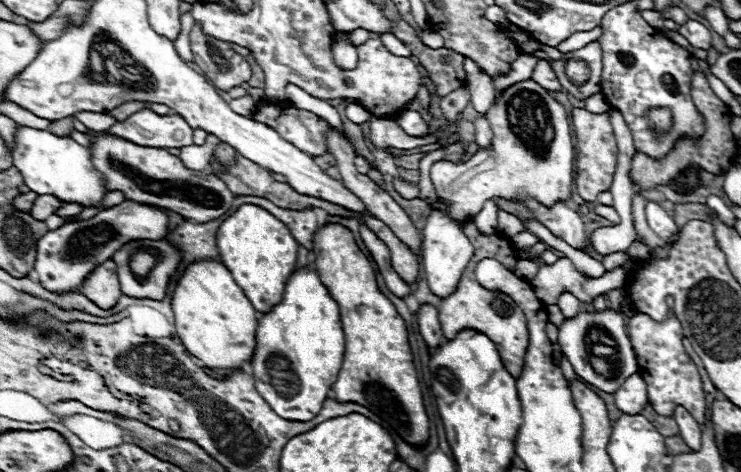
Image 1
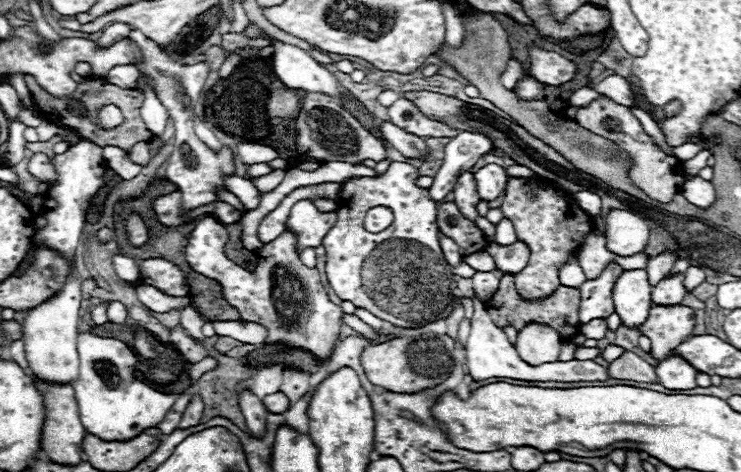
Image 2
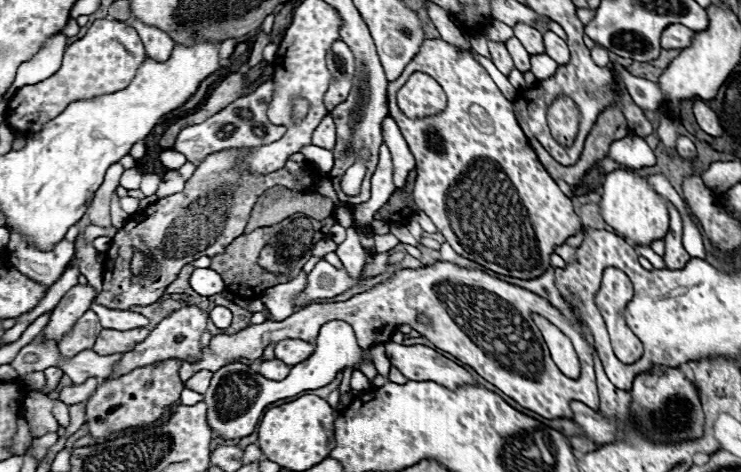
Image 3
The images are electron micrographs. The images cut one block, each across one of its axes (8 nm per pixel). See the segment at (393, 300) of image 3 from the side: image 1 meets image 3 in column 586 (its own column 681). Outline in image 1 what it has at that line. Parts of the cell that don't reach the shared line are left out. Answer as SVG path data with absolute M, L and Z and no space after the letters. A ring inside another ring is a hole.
M632 316L628 320L628 336L638 356L638 374L648 386L650 406L662 416L672 416L676 406L684 406L694 416L694 420L702 424L706 414L702 382L696 372L696 366L684 352L684 336L680 324L674 318L666 320L664 324L656 324L648 320L648 316Z

